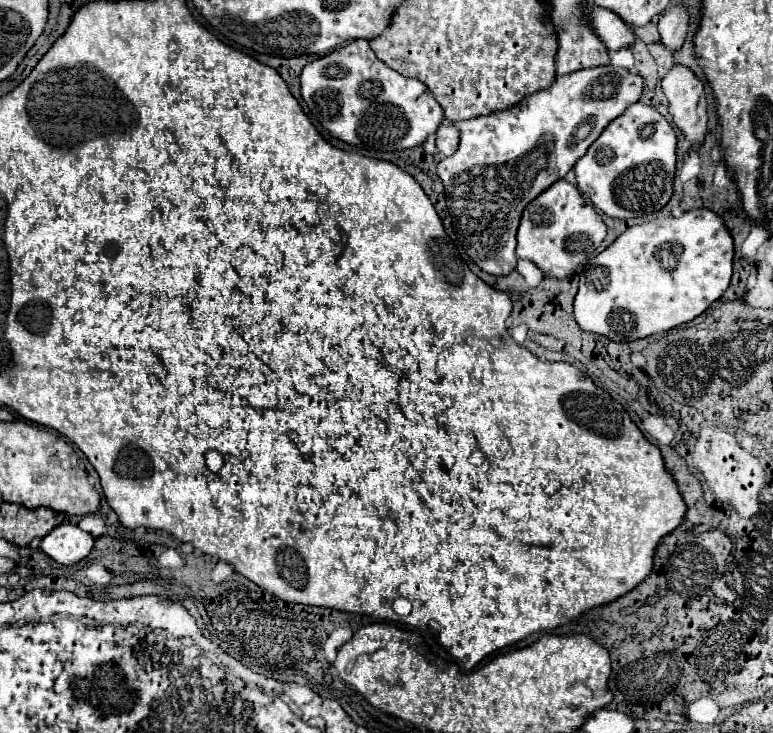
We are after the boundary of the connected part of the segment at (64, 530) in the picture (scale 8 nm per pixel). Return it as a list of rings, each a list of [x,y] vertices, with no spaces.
[[[72,523],[58,525],[40,543],[40,549],[60,565],[74,565],[82,561],[92,551],[92,547],[94,537]]]

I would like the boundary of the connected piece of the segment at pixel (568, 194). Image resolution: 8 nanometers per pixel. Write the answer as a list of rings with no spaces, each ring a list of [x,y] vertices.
[[[560,179],[544,193],[540,193],[534,201],[530,201],[522,211],[516,233],[516,255],[520,259],[532,261],[538,269],[542,269],[546,277],[566,279],[576,271],[582,261],[588,259],[590,253],[598,249],[604,237],[606,225],[596,209],[592,205],[586,205],[582,193],[574,185]]]

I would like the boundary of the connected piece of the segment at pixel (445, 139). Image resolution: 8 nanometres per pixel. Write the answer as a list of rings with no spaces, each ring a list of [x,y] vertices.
[[[442,123],[438,129],[438,139],[436,139],[436,147],[440,151],[440,155],[450,157],[458,151],[458,143],[460,143],[460,133],[452,123]]]

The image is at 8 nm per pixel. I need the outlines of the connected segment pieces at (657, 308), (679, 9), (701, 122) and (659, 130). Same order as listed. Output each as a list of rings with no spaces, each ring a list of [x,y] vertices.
[[[692,209],[682,217],[664,217],[628,227],[580,273],[580,289],[574,301],[576,323],[584,331],[622,343],[632,343],[648,335],[670,331],[692,321],[724,295],[732,277],[732,259],[734,239],[726,229],[724,219],[710,209]]]
[[[670,5],[666,9],[666,13],[658,21],[662,43],[666,47],[670,47],[670,49],[682,47],[682,43],[686,39],[686,33],[688,33],[688,25],[690,25],[688,7],[684,7],[684,5]]]
[[[674,65],[662,79],[668,109],[674,125],[692,145],[700,145],[706,135],[706,93],[704,83],[686,65]]]
[[[630,105],[614,119],[574,165],[578,189],[608,217],[636,219],[660,211],[674,193],[676,175],[674,127],[656,109]]]

